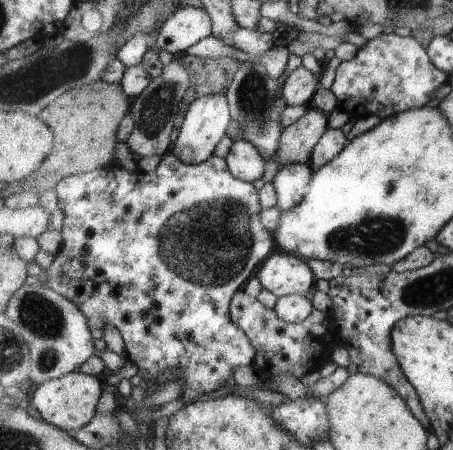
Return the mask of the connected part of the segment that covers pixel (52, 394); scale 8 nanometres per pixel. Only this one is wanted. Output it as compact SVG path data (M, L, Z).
M74 371L43 382L33 392L30 403L41 413L46 422L72 432L80 430L96 416L104 389L105 386L96 376Z

